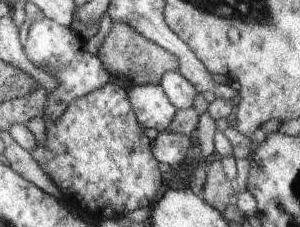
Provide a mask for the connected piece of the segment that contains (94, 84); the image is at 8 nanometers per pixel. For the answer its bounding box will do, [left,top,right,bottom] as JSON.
[24,18,112,126]

